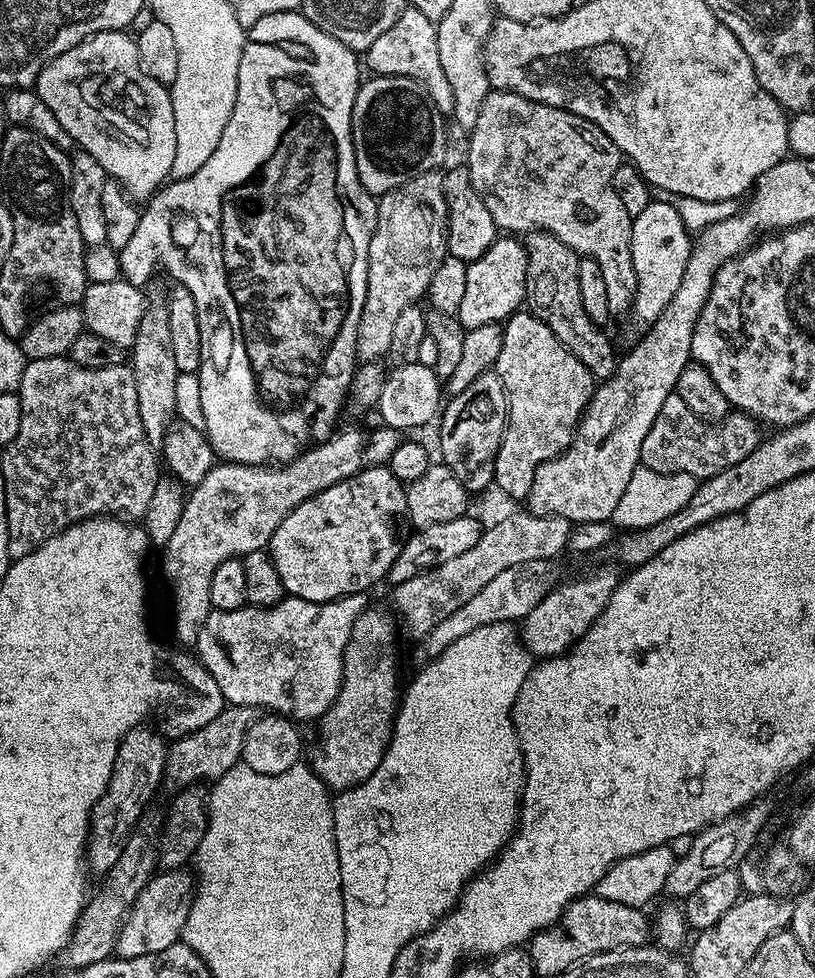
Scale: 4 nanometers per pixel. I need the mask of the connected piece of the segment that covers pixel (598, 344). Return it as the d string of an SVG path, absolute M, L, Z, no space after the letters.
M542 232L531 233L527 237L526 247L528 250L528 294L526 297L527 307L532 315L537 316L590 370L590 374L600 382L609 380L618 367L618 351L612 345L610 337L604 333L605 329L596 324L586 314L582 306L582 294L578 282L578 270L580 269L581 257L566 242L549 236Z

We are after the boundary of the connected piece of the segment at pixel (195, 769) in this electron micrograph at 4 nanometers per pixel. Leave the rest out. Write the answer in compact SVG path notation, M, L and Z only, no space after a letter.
M241 704L225 706L207 726L202 730L192 732L188 736L181 736L169 747L168 761L164 767L163 783L169 784L172 790L179 790L201 783L200 779L215 782L226 770L241 763L244 755L244 739L248 728L258 719L257 709L247 708Z

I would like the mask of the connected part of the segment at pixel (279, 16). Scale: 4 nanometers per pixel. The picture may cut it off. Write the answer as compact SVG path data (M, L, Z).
M294 11L294 12L275 12L275 13L274 13L274 14L270 14L270 15L269 15L269 16L267 16L267 17L266 17L266 18L258 18L258 22L254 22L254 23L253 23L253 24L251 24L251 25L250 25L250 27L249 27L249 28L248 28L248 29L247 29L247 32L246 32L246 39L245 39L245 41L244 41L244 49L243 49L243 50L242 50L242 62L238 62L238 98L237 98L237 99L236 99L236 101L235 101L235 102L234 102L234 114L230 114L230 122L226 122L226 130L222 130L222 139L221 139L221 140L220 140L220 141L218 141L218 150L214 150L214 154L210 154L210 159L208 159L208 161L207 161L207 162L206 162L206 166L202 166L202 170L203 170L203 172L208 172L208 224L204 224L204 228L200 228L200 212L187 212L187 214L186 214L186 218L184 218L184 219L181 219L181 220L180 220L180 221L179 221L179 224L178 224L178 227L177 227L177 228L176 228L176 229L175 229L175 232L174 232L174 239L175 239L175 241L176 241L176 245L177 245L177 246L178 246L178 247L180 247L180 248L181 248L181 250L183 250L183 252L184 252L184 253L183 253L183 254L182 254L182 258L178 258L178 259L177 259L177 260L168 260L168 264L167 264L167 265L166 265L166 266L165 266L165 268L163 268L163 271L164 271L164 272L165 272L165 273L167 273L167 275L172 275L172 276L173 276L173 278L174 278L174 279L176 279L176 281L175 281L175 283L176 283L176 284L177 284L177 285L179 285L179 287L181 287L181 288L185 288L185 289L186 289L186 290L190 290L190 294L191 294L191 295L192 295L192 297L193 297L193 298L194 298L194 302L195 302L195 303L196 303L196 306L197 306L197 308L198 308L198 322L199 322L199 323L200 323L200 329L201 329L201 330L202 330L202 331L203 331L203 332L204 332L204 341L203 341L203 342L202 342L202 362L201 362L201 363L200 363L200 370L199 370L199 373L198 373L198 379L200 379L200 416L201 416L201 418L202 418L202 419L204 419L204 424L203 424L203 423L202 423L202 431L203 431L203 433L204 433L204 435L205 435L205 436L207 436L207 437L208 437L208 443L209 443L209 444L211 444L211 446L212 446L212 451L213 451L213 452L215 452L215 453L216 453L216 455L217 455L217 457L219 457L219 459L220 459L220 460L221 460L221 461L224 461L224 462L227 462L227 463L229 463L229 464L255 464L255 465L271 465L271 464L272 464L272 463L273 463L273 462L275 462L275 463L276 463L276 464L277 464L277 465L284 465L284 464L286 464L286 463L287 463L287 462L289 462L289 461L295 461L295 460L296 460L296 459L297 459L297 457L299 457L299 456L300 456L300 455L298 455L298 454L299 454L299 452L300 452L300 451L302 451L302 450L303 450L303 448L304 448L304 447L306 447L306 446L307 446L307 444L308 444L308 443L310 443L310 442L311 442L311 440L313 440L313 442L319 442L319 441L322 441L322 440L326 440L326 439L328 439L328 437L329 437L329 436L331 436L331 435L333 435L333 432L334 432L334 429L335 429L335 428L336 428L336 427L337 427L337 425L336 425L336 426L335 426L335 424L336 424L336 419L338 419L338 418L339 418L339 416L340 416L340 412L341 412L341 416L342 416L342 413L343 413L343 412L344 412L344 411L345 411L345 408L346 408L346 401L347 401L347 398L348 398L348 388L349 388L349 387L350 387L350 386L351 386L351 384L352 384L352 377L353 377L353 376L355 376L355 375L356 375L356 370L357 370L357 367L358 367L358 357L357 357L357 355L356 355L356 340L357 340L357 339L358 339L358 322L359 322L359 321L360 321L360 319L361 319L361 318L362 318L362 306L363 306L363 305L364 305L364 303L365 303L365 302L366 302L366 278L367 278L367 277L368 277L368 251L369 251L369 250L370 250L370 238L371 238L371 237L372 237L372 231L373 231L373 230L374 230L374 226L375 226L375 225L376 225L376 205L377 205L377 203L378 203L378 200L377 200L377 197L375 197L375 196L373 196L373 195L372 195L372 193L371 193L371 192L368 192L368 191L367 191L367 190L365 190L365 188L364 188L364 187L363 187L363 186L362 186L362 182L361 182L361 181L360 181L360 179L359 179L359 178L358 178L358 170L357 170L357 169L356 169L356 159L355 159L355 158L354 158L354 146L353 146L353 145L352 145L352 111L353 111L353 110L354 110L354 98L355 98L355 97L356 97L356 95L357 95L357 94L358 94L358 90L359 90L359 89L360 89L360 86L361 86L361 83L362 83L362 75L361 75L361 76L360 76L360 68L361 68L361 72L362 72L362 64L361 64L361 61L360 61L360 64L359 64L359 62L358 62L358 61L356 61L356 60L359 60L359 59L358 59L358 56L357 56L357 53L355 53L355 52L353 52L353 51L352 51L352 49L351 49L351 48L348 48L348 47L347 47L347 46L346 46L346 45L344 45L344 44L343 44L343 43L342 43L342 42L338 42L338 38L334 38L334 37L333 37L333 36L331 36L331 35L330 35L330 34L326 34L326 33L325 33L325 32L323 32L323 31L322 31L322 30L318 30L318 26L314 26L314 22L310 22L310 21L309 21L309 20L307 20L307 19L306 19L306 18L305 18L305 16L303 16L303 14L301 14L301 13L300 13L300 12L299 12L299 11Z

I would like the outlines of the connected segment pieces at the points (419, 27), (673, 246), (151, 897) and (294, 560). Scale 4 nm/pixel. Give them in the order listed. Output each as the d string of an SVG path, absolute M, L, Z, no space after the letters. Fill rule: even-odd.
M410 6L400 12L390 26L380 37L368 47L366 53L366 68L369 73L378 76L401 76L417 80L428 91L428 96L434 102L437 113L451 114L454 110L454 94L450 82L446 78L446 70L442 70L442 62L438 58L438 34L436 33L437 21L426 18L419 10Z
M664 198L653 199L652 203L642 210L642 214L632 217L632 237L630 238L630 254L634 258L634 274L636 275L636 293L632 303L631 319L636 319L643 326L652 325L670 306L670 298L674 298L678 291L678 285L682 282L682 274L686 274L686 262L692 253L694 243L693 237L688 237L688 228L684 225L684 220L680 217L680 212L672 204L660 200Z
M164 870L152 877L128 911L122 930L116 939L115 955L119 959L138 958L142 954L154 954L158 950L166 950L166 946L177 943L183 937L186 918L190 914L194 895L194 876L188 870Z
M373 466L364 468L358 474L354 474L350 478L346 478L342 482L338 482L329 488L321 487L320 492L316 492L312 497L301 499L300 505L290 514L286 514L281 520L281 524L273 532L270 543L270 555L274 566L278 572L278 578L282 580L282 586L285 593L289 596L300 596L303 600L310 602L326 602L327 600L337 600L343 596L349 596L355 592L367 593L371 584L376 584L379 580L383 581L388 575L390 566L394 562L394 558L400 552L400 544L396 540L396 531L403 525L406 520L406 488L400 480L391 472L388 466Z

